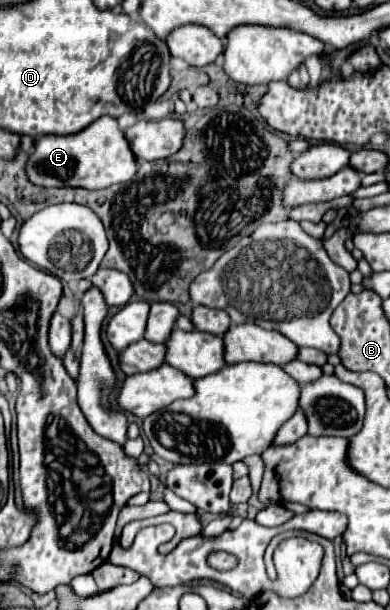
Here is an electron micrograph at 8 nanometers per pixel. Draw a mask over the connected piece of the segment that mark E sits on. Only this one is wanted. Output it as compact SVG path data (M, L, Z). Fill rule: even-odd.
M101 117L91 123L83 133L75 137L39 137L35 141L35 153L27 163L27 175L31 183L43 187L85 187L107 189L115 183L131 181L137 173L137 157L127 145L117 119Z

